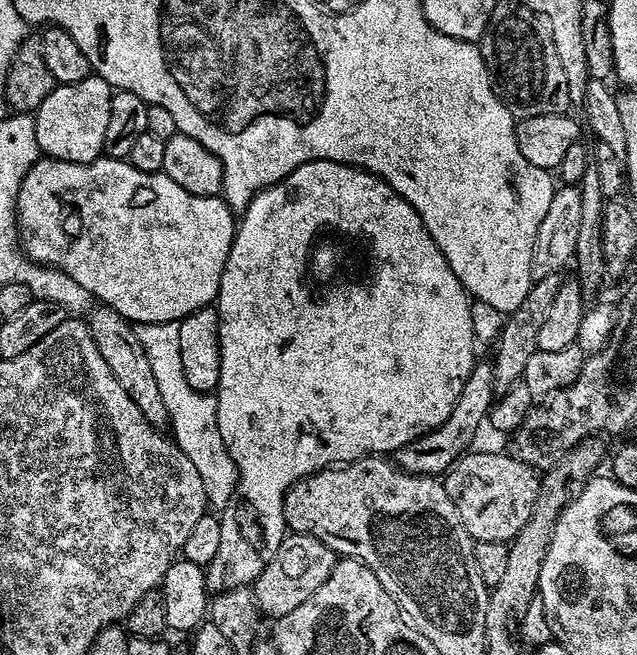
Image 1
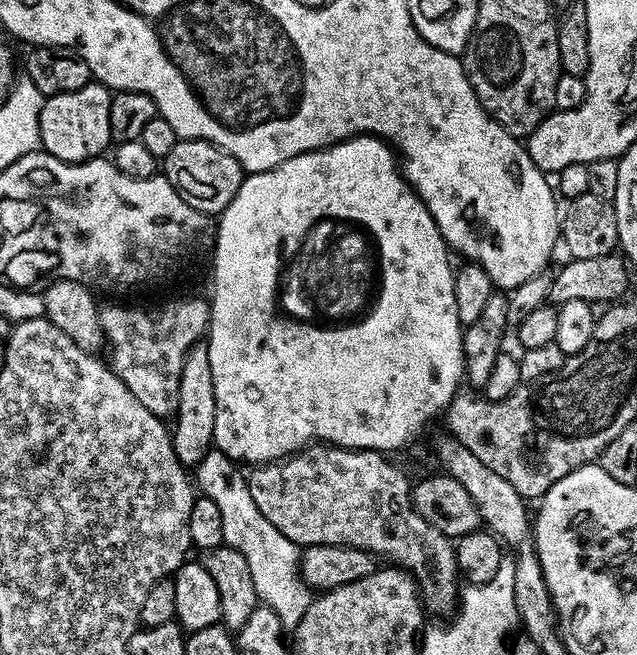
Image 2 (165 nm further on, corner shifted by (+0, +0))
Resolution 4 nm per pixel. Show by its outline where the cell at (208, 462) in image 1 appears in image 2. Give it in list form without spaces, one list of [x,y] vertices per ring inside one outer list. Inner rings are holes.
[[[211,450],[194,467],[195,487],[198,489],[199,495],[210,498],[210,502],[217,504],[218,511],[222,514],[224,544],[238,550],[238,554],[242,554],[242,558],[246,558],[246,563],[250,565],[250,575],[254,578],[257,601],[265,608],[272,608],[274,614],[278,614],[284,629],[295,630],[298,622],[302,622],[302,614],[306,614],[306,610],[314,599],[308,583],[300,575],[301,549],[294,542],[290,542],[290,538],[286,538],[286,534],[282,534],[282,530],[278,530],[278,526],[274,526],[274,522],[266,522],[262,510],[258,510],[258,506],[254,506],[254,498],[250,498],[247,475],[243,471],[240,473],[240,468],[241,465],[237,461],[231,460],[226,454]]]

